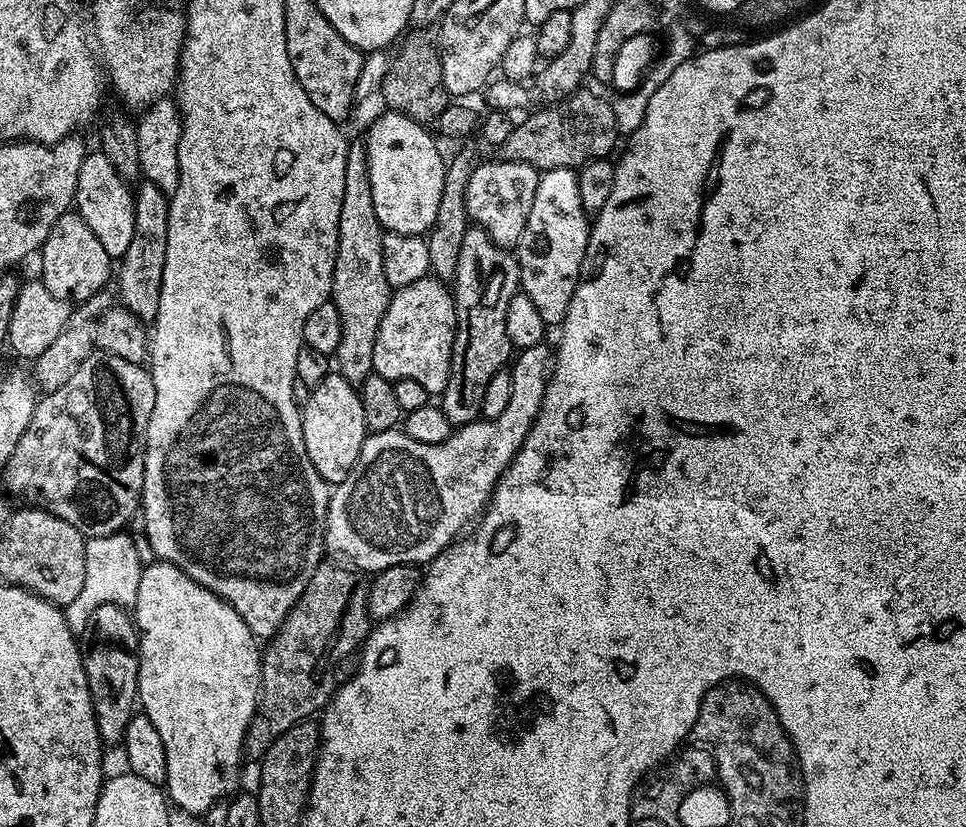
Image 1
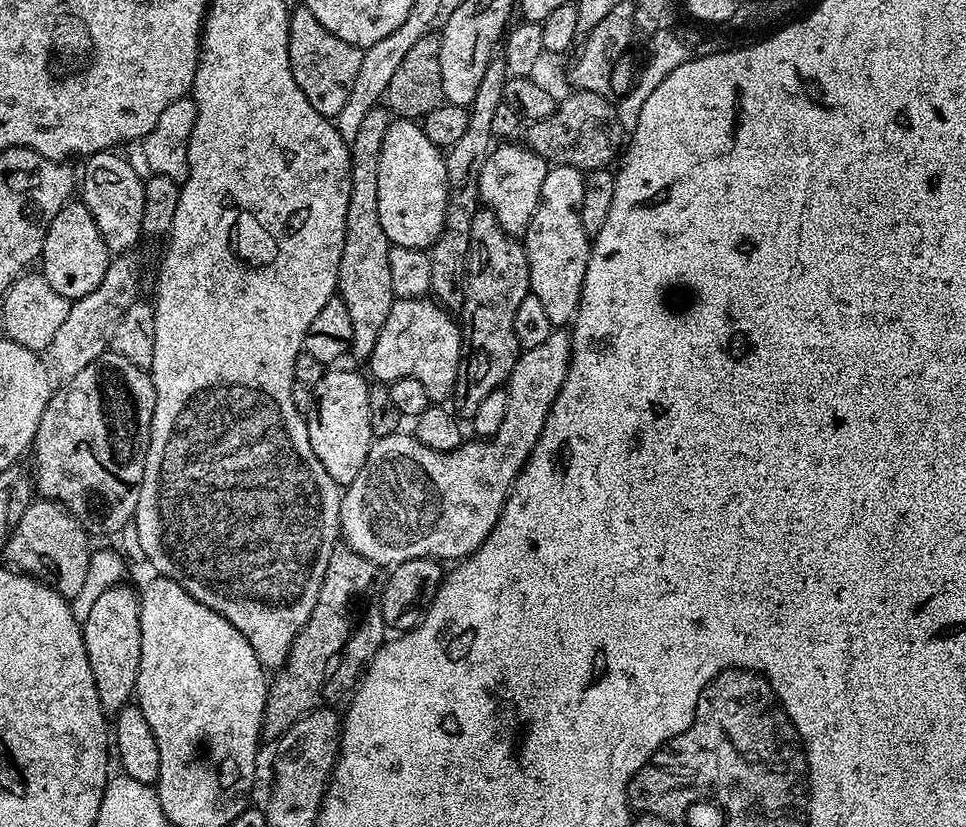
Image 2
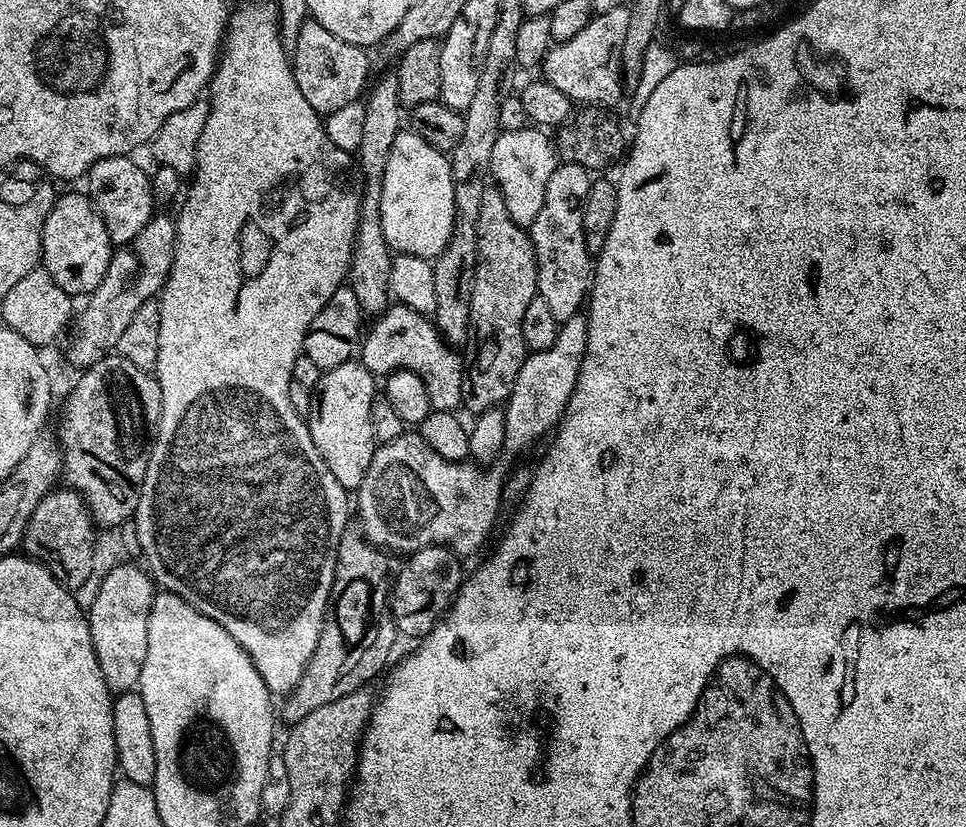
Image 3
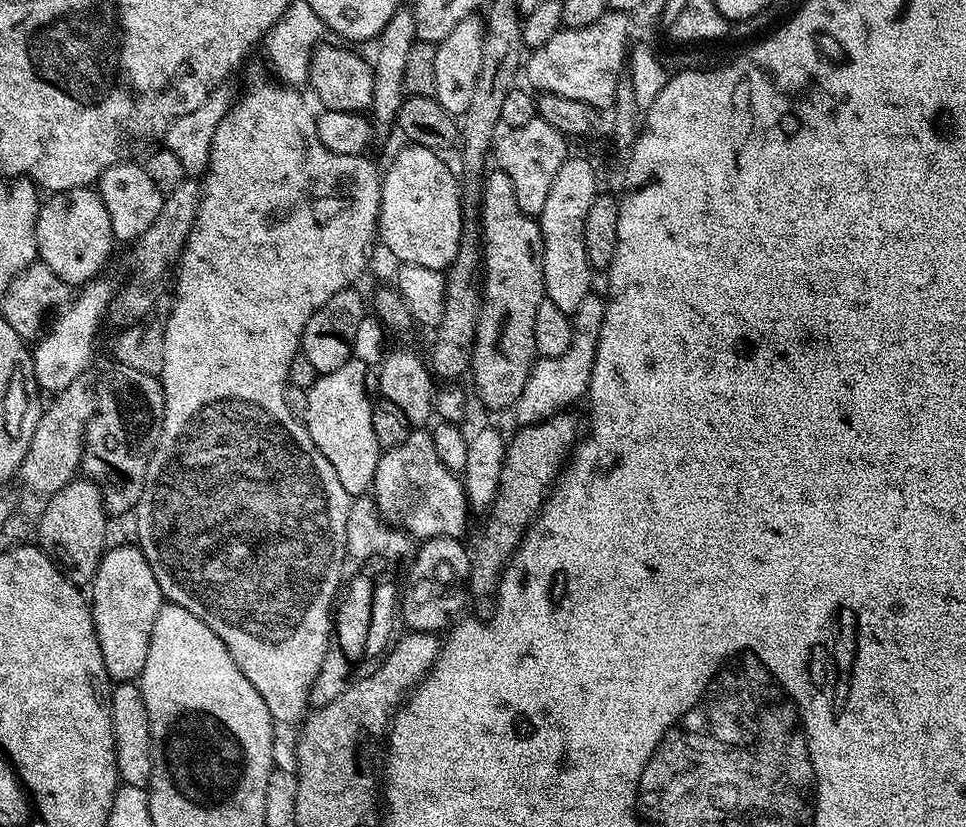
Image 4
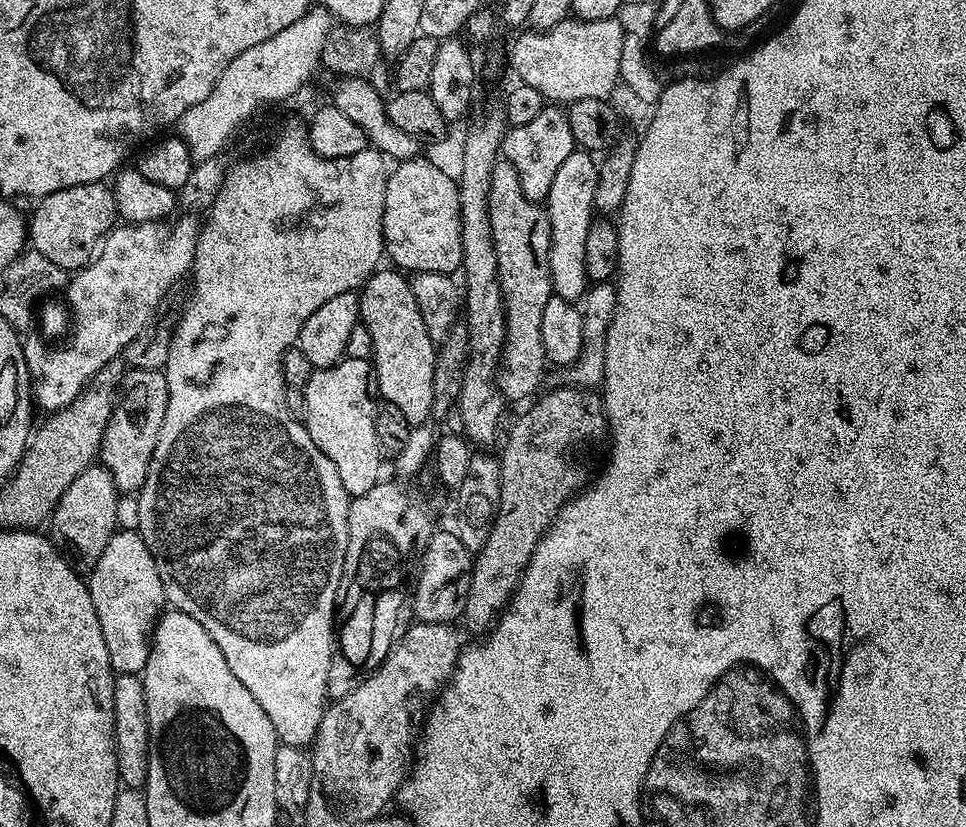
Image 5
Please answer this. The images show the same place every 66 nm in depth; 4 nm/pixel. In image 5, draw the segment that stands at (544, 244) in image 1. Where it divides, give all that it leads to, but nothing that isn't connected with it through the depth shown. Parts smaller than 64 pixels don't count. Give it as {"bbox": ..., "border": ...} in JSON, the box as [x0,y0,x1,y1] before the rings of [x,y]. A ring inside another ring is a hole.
{"bbox":[546,150,599,301],"border":[[[577,150],[558,166],[554,183],[546,201],[546,211],[550,222],[550,278],[552,291],[564,300],[579,301],[585,295],[590,281],[586,274],[586,234],[594,219],[596,183],[599,174],[593,153]]]}

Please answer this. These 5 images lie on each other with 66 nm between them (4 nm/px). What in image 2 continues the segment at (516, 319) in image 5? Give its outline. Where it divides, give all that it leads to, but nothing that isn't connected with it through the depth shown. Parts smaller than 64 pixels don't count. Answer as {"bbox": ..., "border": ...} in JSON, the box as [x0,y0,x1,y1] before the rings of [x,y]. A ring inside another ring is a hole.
{"bbox":[454,210,530,418],"border":[[[487,210],[477,211],[470,226],[470,254],[466,262],[466,282],[464,283],[464,301],[458,313],[460,323],[460,365],[458,382],[454,393],[454,408],[461,417],[470,418],[478,405],[496,388],[501,387],[512,375],[514,362],[522,351],[518,338],[514,334],[514,310],[522,303],[522,298],[530,294],[530,270],[524,253],[523,243],[515,236],[509,236],[506,230]]]}

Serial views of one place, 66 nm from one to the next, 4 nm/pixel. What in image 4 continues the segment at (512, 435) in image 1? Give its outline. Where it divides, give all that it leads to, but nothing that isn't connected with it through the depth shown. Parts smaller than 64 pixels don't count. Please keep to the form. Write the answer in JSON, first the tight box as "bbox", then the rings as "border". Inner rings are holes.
{"bbox":[370,294,606,541],"border":[[[590,294],[586,298],[582,298],[582,306],[578,306],[578,310],[571,313],[572,341],[566,354],[562,354],[558,358],[540,358],[533,364],[530,378],[526,382],[526,386],[522,386],[522,394],[514,405],[517,425],[542,422],[556,412],[565,411],[569,406],[572,406],[568,404],[574,403],[575,400],[583,401],[587,397],[606,303],[603,295],[596,295]],[[409,431],[402,446],[394,446],[381,455],[370,495],[389,524],[417,541],[435,536],[460,538],[468,528],[470,509],[461,477],[438,458],[431,431]]]}

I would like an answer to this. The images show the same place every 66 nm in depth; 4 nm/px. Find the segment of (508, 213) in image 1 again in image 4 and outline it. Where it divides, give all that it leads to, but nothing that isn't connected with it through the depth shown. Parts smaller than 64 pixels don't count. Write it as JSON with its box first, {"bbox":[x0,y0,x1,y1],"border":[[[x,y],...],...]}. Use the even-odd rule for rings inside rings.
{"bbox":[494,119,569,218],"border":[[[534,119],[526,122],[526,126],[509,128],[501,131],[494,141],[494,164],[499,171],[510,178],[510,186],[514,186],[514,198],[518,200],[518,210],[522,214],[539,218],[542,206],[546,206],[546,198],[550,195],[550,186],[554,183],[554,174],[569,159],[569,141],[550,122]]]}

